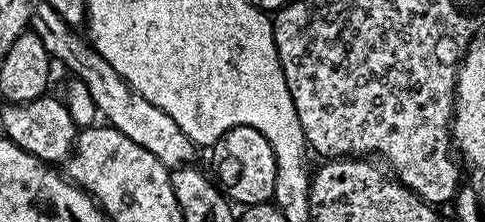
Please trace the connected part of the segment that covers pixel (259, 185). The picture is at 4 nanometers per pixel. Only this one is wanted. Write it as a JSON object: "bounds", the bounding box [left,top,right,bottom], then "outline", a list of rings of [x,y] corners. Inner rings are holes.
{"bounds":[210,126,281,206],"outline":[[[249,126],[231,128],[210,149],[210,152],[211,164],[215,167],[214,179],[228,200],[239,206],[274,201],[281,164],[275,159],[275,146],[270,144],[265,134],[261,134],[261,130]]]}

